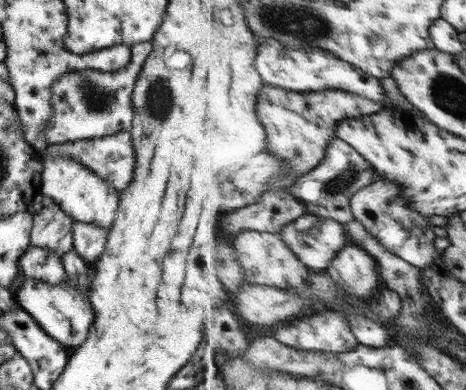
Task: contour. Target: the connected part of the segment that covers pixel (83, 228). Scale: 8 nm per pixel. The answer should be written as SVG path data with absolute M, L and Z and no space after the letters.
M76 221L72 232L74 251L89 263L98 260L104 252L108 232L109 228Z

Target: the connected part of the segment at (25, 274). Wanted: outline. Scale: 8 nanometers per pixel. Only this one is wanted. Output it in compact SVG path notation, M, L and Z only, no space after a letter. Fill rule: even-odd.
M32 245L28 246L28 250L18 258L18 269L20 269L19 280L30 277L52 285L62 282L66 275L58 253Z

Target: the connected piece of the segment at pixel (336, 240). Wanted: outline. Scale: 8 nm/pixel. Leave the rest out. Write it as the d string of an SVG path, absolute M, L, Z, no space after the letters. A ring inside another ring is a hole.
M312 213L286 227L281 236L313 271L327 271L341 250L351 243L344 223Z

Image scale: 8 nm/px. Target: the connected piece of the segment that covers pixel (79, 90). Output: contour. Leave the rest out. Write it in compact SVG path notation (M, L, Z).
M151 41L132 44L130 64L118 72L80 70L61 76L52 86L52 116L42 130L48 144L99 139L120 131L130 131L134 118L133 88L152 47Z

